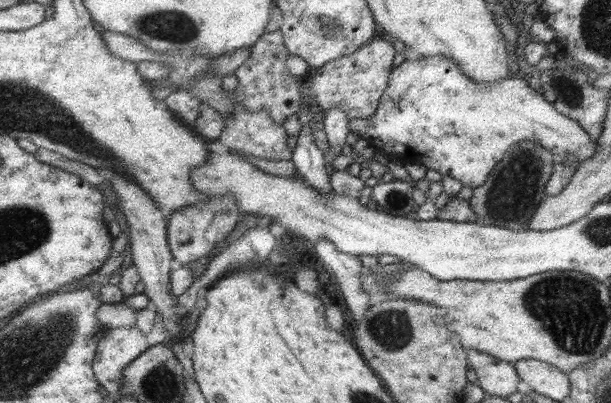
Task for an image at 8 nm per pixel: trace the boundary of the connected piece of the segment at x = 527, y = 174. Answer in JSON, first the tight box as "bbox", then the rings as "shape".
{"bbox":[470,141,555,231],"shape":[[[519,141],[512,153],[506,153],[504,161],[499,161],[483,185],[471,190],[470,206],[478,215],[476,225],[496,225],[512,231],[527,229],[528,222],[536,208],[546,196],[547,182],[550,180],[555,155],[533,141]]]}

